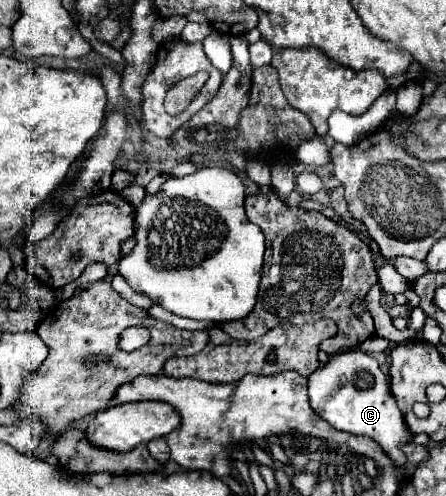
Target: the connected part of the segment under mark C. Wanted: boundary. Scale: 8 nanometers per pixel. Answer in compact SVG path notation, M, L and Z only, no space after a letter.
M361 350L339 352L339 356L331 356L325 366L317 368L309 376L309 398L311 408L335 430L369 436L391 456L391 460L395 460L397 466L405 462L399 446L411 442L413 434L409 432L403 414L397 408L395 396L389 388L389 378L379 368L375 358Z

